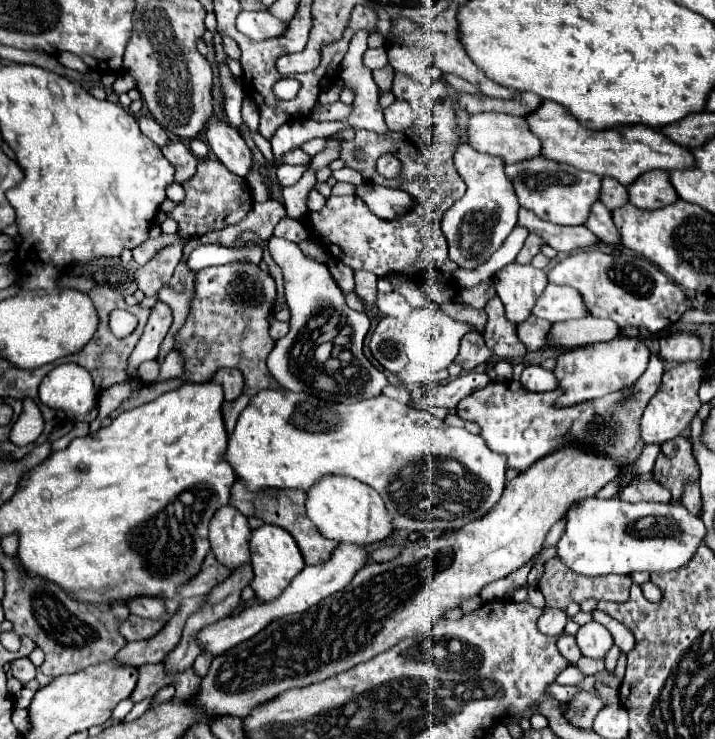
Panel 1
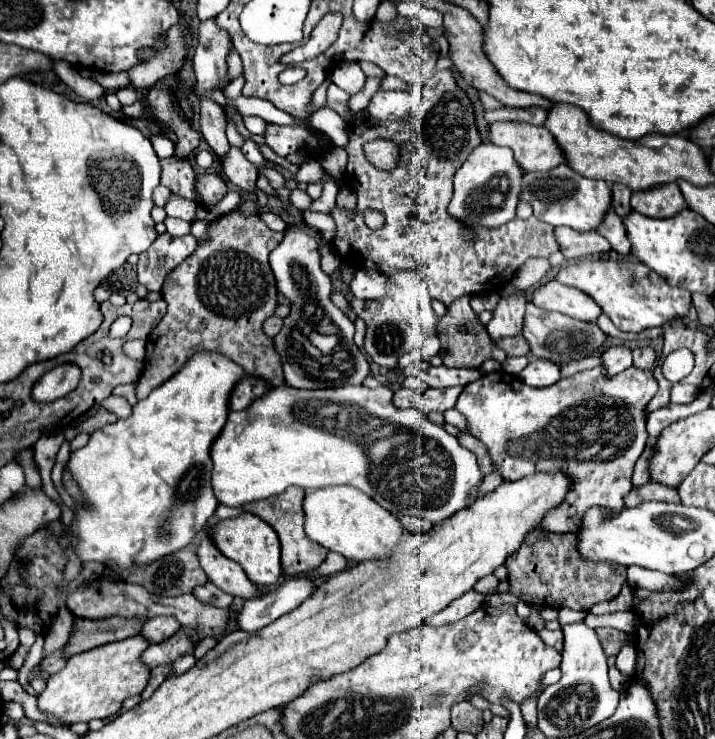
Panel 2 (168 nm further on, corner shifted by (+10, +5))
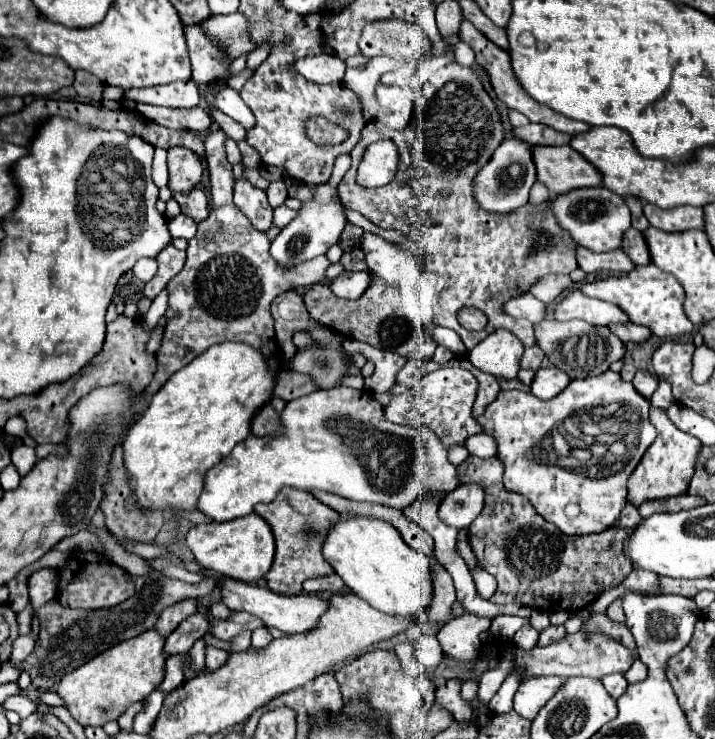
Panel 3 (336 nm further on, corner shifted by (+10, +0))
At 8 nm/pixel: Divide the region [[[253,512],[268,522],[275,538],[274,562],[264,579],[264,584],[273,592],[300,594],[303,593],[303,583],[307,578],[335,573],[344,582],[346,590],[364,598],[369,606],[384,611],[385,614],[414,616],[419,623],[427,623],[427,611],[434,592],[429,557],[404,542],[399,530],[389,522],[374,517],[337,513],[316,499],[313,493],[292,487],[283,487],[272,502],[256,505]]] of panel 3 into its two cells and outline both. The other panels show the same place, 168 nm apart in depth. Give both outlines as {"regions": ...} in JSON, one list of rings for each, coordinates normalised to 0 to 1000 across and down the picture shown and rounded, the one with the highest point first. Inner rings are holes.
{"regions":[[[[396,659],[380,679],[358,683],[354,693],[375,706],[385,728],[383,760],[369,783],[369,790],[373,790],[378,798],[390,804],[420,804],[424,802],[424,789],[429,782],[467,775],[464,765],[449,750],[462,710],[473,698],[466,687],[442,675],[438,667]]],[[[473,694],[452,732],[449,750],[464,765],[484,798],[509,809],[516,820],[555,835],[572,835],[597,843],[597,827],[606,813],[606,783],[600,754],[565,733],[558,717],[538,704]]]]}

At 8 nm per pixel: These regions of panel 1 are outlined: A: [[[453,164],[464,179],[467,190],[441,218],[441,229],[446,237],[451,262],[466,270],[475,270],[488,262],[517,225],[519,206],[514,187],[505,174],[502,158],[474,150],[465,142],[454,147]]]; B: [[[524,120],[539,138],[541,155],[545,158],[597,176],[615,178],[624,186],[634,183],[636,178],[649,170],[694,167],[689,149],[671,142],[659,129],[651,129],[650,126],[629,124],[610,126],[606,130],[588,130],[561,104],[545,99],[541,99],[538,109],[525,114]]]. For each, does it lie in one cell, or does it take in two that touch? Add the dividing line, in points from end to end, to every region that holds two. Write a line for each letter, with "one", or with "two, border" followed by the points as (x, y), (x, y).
A: one
B: one

